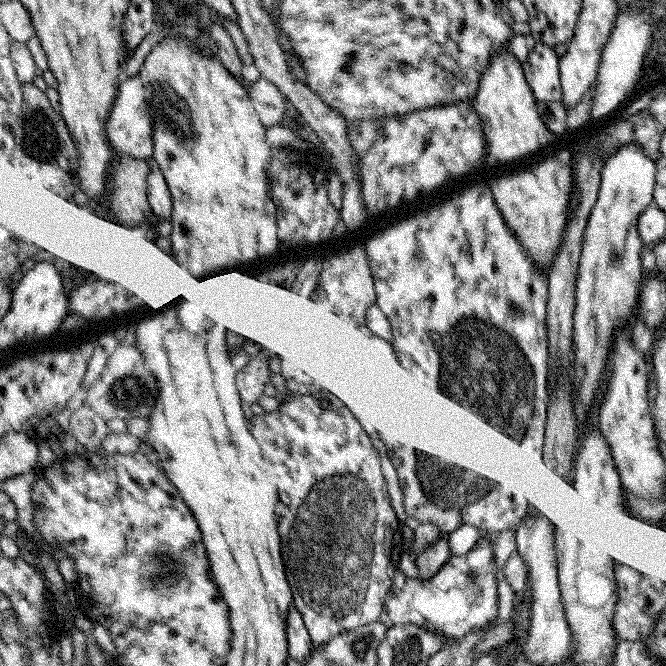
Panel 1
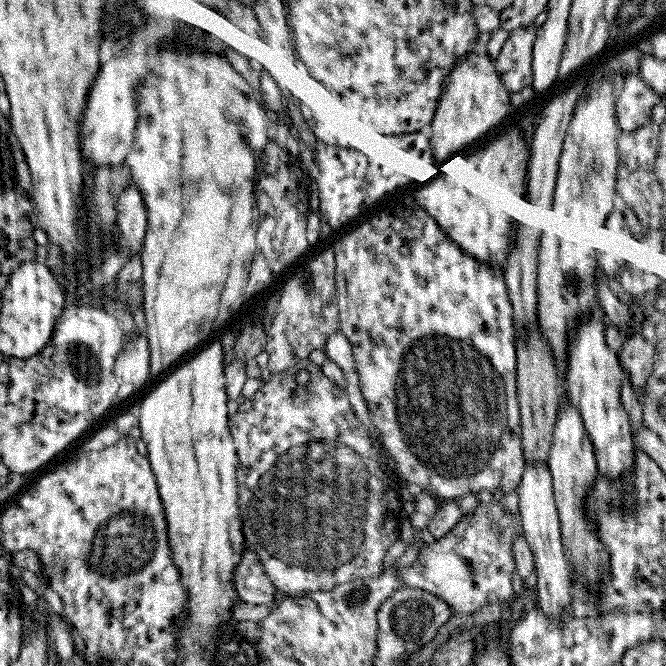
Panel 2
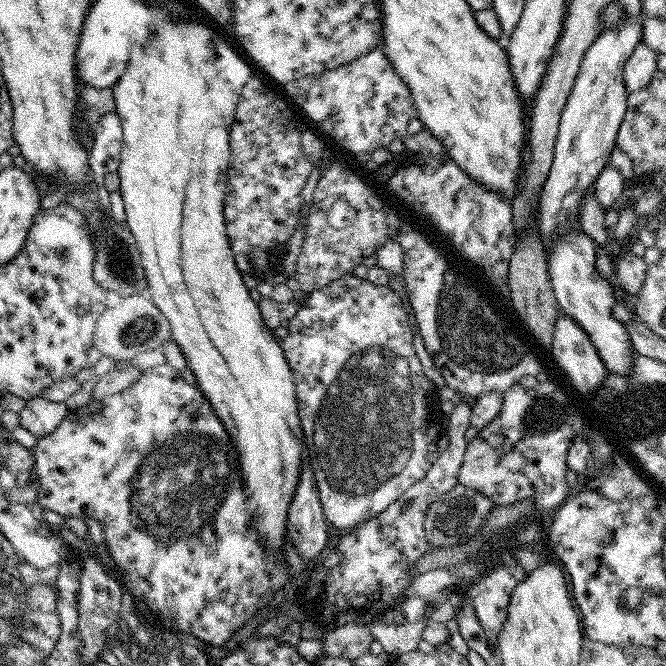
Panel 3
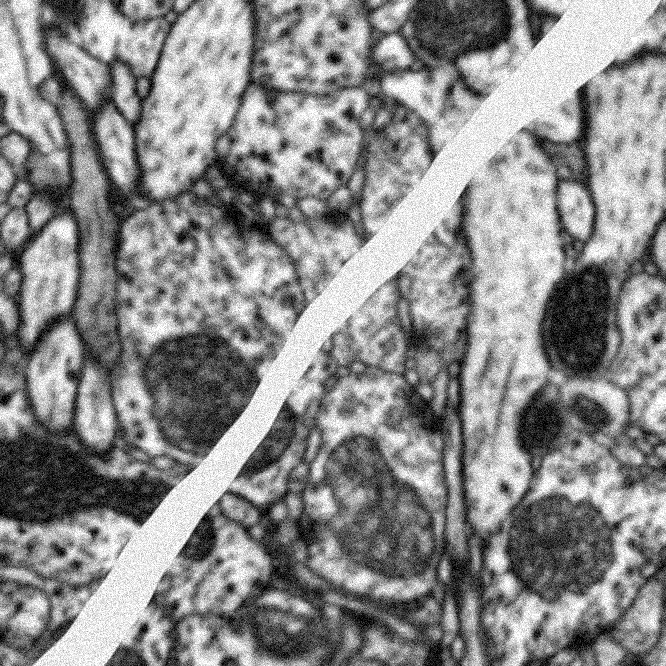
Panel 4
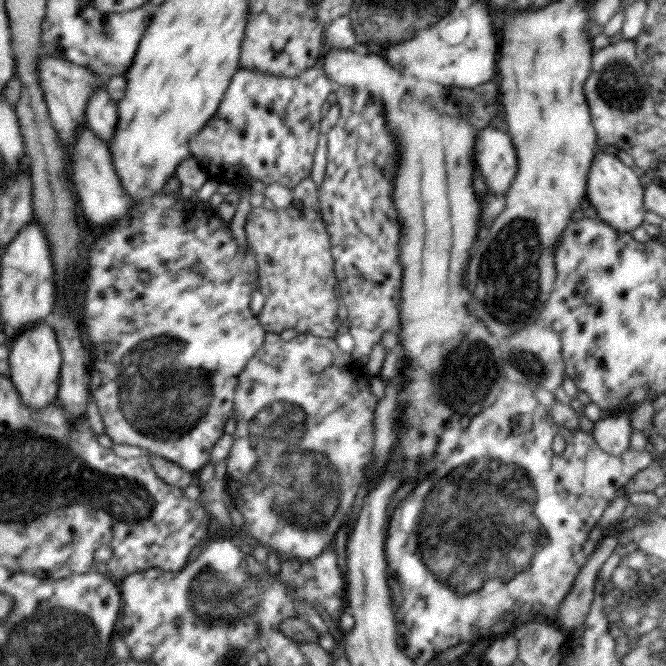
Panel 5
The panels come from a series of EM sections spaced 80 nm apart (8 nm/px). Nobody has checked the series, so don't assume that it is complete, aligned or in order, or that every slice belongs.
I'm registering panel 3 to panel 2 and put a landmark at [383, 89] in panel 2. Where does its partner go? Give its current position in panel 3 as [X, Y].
[329, 24]

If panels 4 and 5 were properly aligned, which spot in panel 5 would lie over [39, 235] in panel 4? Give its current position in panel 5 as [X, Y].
[4, 266]

